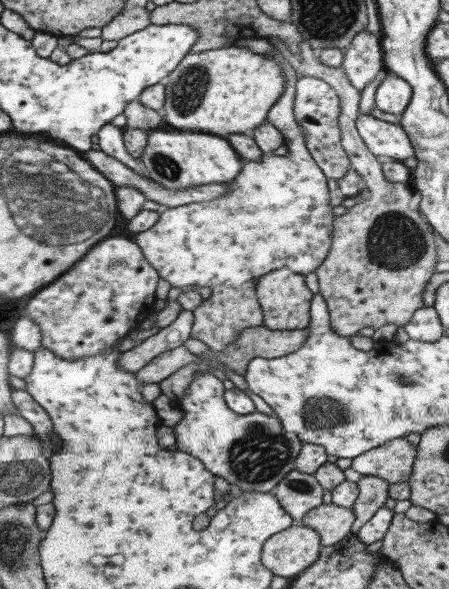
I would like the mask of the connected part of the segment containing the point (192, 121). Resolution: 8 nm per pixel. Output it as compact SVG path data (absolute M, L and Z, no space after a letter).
M228 46L218 50L205 50L186 55L177 70L165 81L167 99L163 115L168 126L178 130L192 130L196 133L207 133L220 137L232 134L250 134L255 128L265 124L270 109L277 104L285 93L286 73L275 56L258 54L248 47Z

